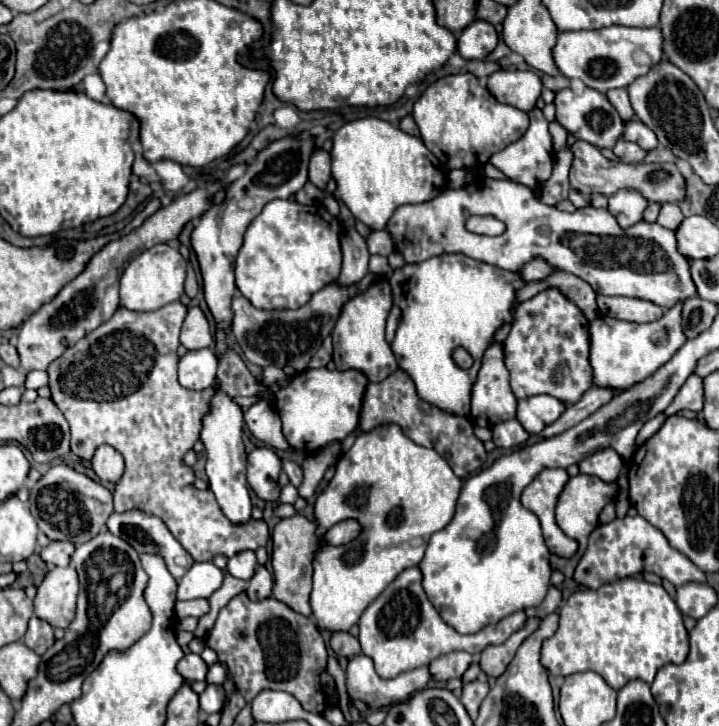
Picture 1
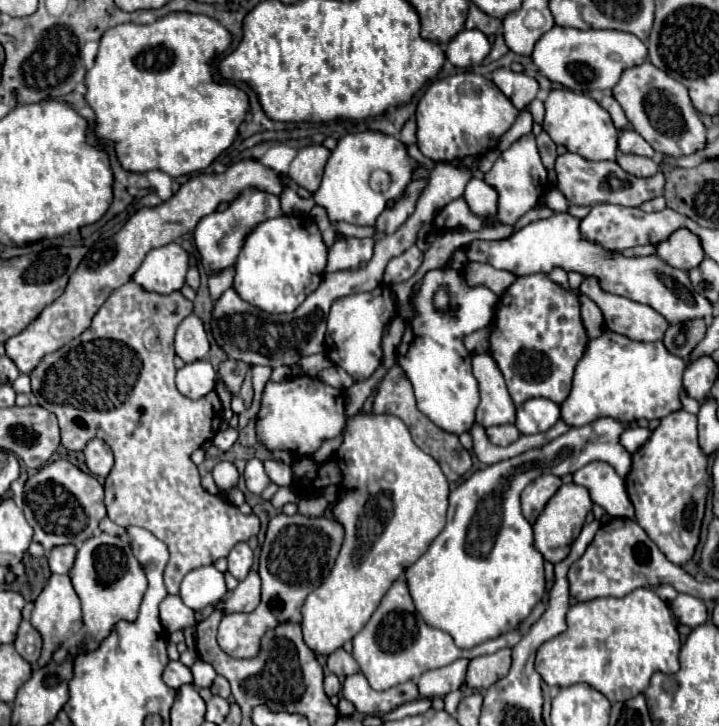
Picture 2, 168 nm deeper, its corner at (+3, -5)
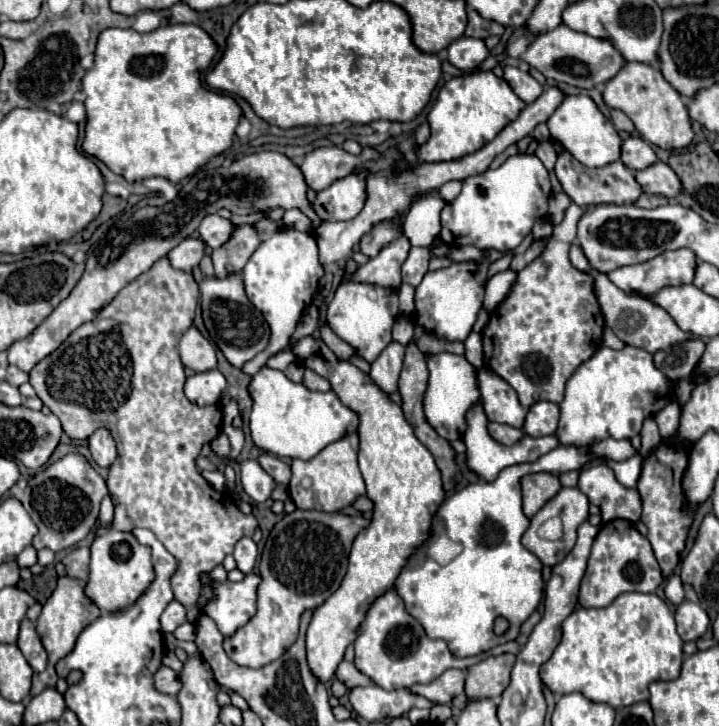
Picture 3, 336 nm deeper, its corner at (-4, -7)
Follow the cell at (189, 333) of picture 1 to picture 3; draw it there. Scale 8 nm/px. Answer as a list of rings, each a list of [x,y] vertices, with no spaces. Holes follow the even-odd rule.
[[[190,326],[180,338],[182,364],[194,372],[206,372],[216,368],[216,352],[212,344],[200,334],[196,326]]]

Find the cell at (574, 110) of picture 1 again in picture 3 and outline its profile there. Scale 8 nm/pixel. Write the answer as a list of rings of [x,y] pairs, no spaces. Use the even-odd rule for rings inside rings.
[[[586,94],[578,96],[566,96],[564,102],[556,108],[556,112],[548,118],[550,134],[556,142],[560,142],[578,162],[594,168],[594,166],[606,166],[610,162],[620,160],[620,146],[622,138],[618,136],[614,124],[610,118],[606,118],[594,100]]]

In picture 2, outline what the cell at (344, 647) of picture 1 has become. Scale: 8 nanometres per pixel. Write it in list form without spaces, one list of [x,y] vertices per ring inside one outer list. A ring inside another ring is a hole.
[[[343,648],[335,650],[329,658],[327,658],[327,668],[335,674],[335,676],[351,676],[359,672],[359,664],[355,662],[355,658],[345,652]]]

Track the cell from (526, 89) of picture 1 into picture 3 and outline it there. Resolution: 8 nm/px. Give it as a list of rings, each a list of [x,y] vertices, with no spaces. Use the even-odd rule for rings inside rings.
[[[506,66],[504,68],[504,80],[510,84],[510,88],[526,102],[534,102],[540,94],[542,94],[542,86],[528,74],[528,72],[522,72],[520,68],[514,68],[514,66]]]

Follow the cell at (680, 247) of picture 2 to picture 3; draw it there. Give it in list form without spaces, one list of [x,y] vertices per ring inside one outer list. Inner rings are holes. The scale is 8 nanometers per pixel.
[[[690,248],[662,252],[642,264],[622,266],[608,274],[608,278],[626,294],[652,294],[662,286],[690,284],[696,272],[696,256]]]

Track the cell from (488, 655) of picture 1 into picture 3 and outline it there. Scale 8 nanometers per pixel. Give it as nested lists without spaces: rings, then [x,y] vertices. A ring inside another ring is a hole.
[[[514,654],[488,656],[486,660],[466,670],[466,694],[470,700],[496,698],[510,682],[510,672],[516,662]]]

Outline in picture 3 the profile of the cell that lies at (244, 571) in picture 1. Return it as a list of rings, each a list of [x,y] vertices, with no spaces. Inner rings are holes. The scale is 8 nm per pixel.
[[[242,538],[238,544],[236,544],[236,550],[234,550],[234,558],[236,558],[236,564],[238,564],[238,570],[242,574],[250,574],[254,564],[256,564],[256,556],[258,556],[258,550],[256,550],[256,544],[252,538]]]

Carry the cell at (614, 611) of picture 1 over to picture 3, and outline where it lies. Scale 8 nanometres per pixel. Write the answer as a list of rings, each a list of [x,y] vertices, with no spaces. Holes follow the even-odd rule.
[[[626,592],[620,594],[606,608],[576,608],[562,624],[562,640],[554,650],[552,658],[542,664],[540,678],[554,694],[570,694],[580,692],[592,702],[604,702],[612,708],[630,706],[650,698],[648,686],[654,680],[676,680],[682,668],[682,638],[676,632],[674,614],[666,606],[662,598],[654,592]]]

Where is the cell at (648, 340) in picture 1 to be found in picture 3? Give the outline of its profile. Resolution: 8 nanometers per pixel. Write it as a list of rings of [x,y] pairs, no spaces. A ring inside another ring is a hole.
[[[626,344],[622,350],[600,346],[566,382],[566,398],[560,404],[560,424],[556,436],[560,444],[586,446],[604,438],[628,438],[640,434],[646,418],[666,408],[674,400],[674,386],[656,368],[650,352]]]

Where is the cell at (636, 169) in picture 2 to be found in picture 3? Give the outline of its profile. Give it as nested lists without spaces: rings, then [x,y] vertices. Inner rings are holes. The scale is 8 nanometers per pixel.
[[[654,162],[650,168],[636,170],[634,176],[648,194],[660,194],[672,200],[680,192],[680,180],[666,162]]]

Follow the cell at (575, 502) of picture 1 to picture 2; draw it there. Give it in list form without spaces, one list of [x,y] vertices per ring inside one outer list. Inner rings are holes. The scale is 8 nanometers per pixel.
[[[563,484],[555,496],[545,504],[543,512],[537,516],[535,524],[533,524],[533,546],[541,552],[541,556],[555,564],[561,562],[563,558],[567,558],[569,554],[569,546],[573,544],[573,540],[579,536],[579,530],[583,528],[585,516],[591,512],[591,498],[587,494],[587,488],[577,486],[577,484]]]

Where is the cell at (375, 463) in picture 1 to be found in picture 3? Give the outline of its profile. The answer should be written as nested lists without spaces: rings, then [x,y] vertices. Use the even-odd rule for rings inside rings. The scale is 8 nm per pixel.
[[[312,336],[302,338],[292,352],[298,356],[302,366],[330,380],[332,390],[338,394],[342,404],[358,414],[358,464],[366,482],[366,496],[374,504],[370,524],[352,544],[348,570],[340,588],[314,610],[306,632],[310,670],[320,682],[326,682],[334,676],[348,644],[358,636],[358,628],[362,628],[362,620],[366,618],[366,608],[394,586],[394,580],[406,566],[406,560],[432,536],[434,512],[442,506],[446,492],[430,450],[414,436],[414,430],[406,422],[400,406],[390,402],[368,374],[360,372],[350,362],[338,360],[322,340],[314,340]]]

